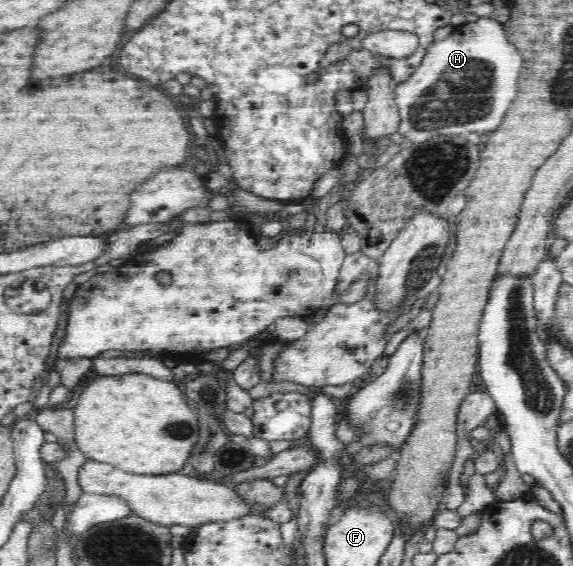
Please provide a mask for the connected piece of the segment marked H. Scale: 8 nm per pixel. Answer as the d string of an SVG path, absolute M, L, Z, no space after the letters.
M479 17L477 22L466 23L455 28L452 34L445 38L445 40L434 41L431 46L428 46L427 52L425 52L425 57L422 59L420 66L413 72L413 75L403 82L398 83L396 86L396 95L395 102L398 106L398 113L401 117L401 124L399 124L398 132L407 138L408 142L411 143L421 143L429 141L434 137L445 137L445 136L466 136L469 133L478 133L478 134L489 134L497 131L500 128L501 122L503 122L503 116L508 114L509 104L515 100L516 94L519 92L518 82L519 72L521 72L521 56L517 52L516 47L513 48L513 45L508 41L509 36L505 36L504 26L496 22L491 17Z

